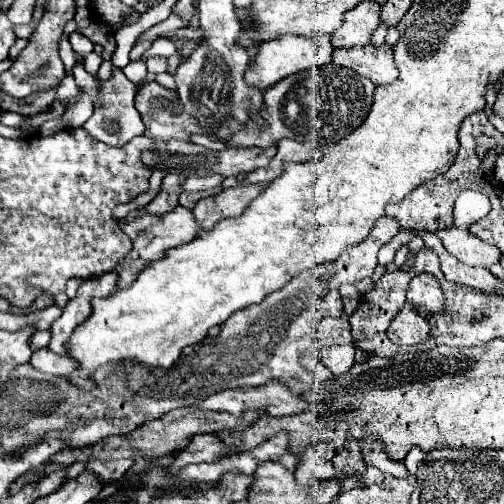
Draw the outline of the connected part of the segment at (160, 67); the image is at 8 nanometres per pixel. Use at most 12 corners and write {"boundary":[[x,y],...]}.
{"boundary":[[165,56],[147,58],[147,70],[153,74],[167,72]]}

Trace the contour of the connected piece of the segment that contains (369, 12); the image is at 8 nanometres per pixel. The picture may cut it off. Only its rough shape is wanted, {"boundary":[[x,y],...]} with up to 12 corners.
{"boundary":[[359,4],[331,34],[333,48],[371,44],[379,4]]}

